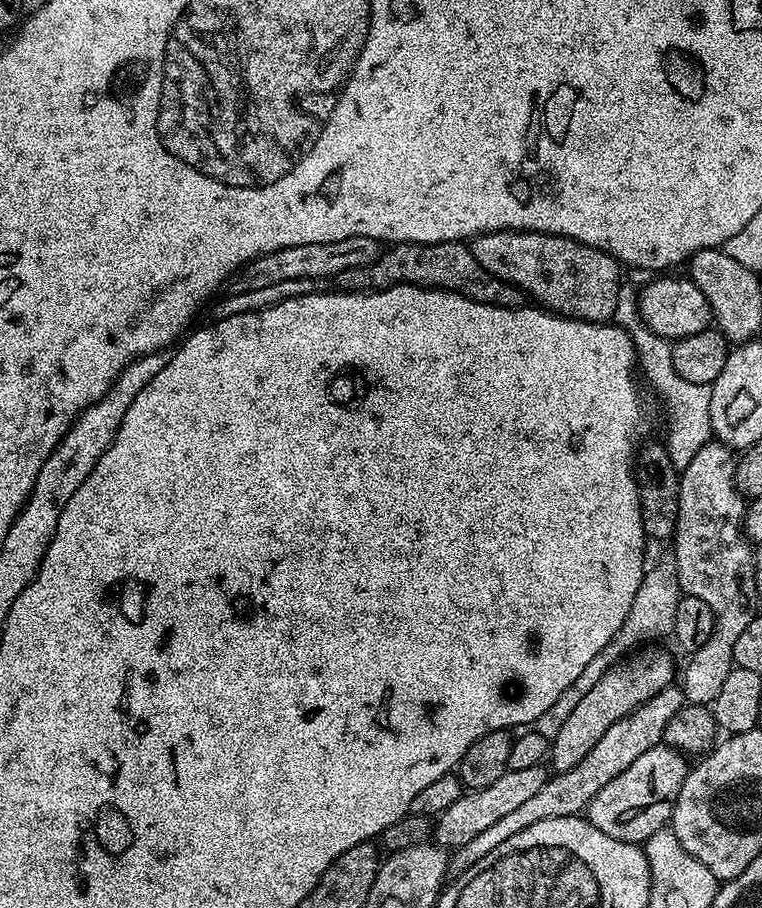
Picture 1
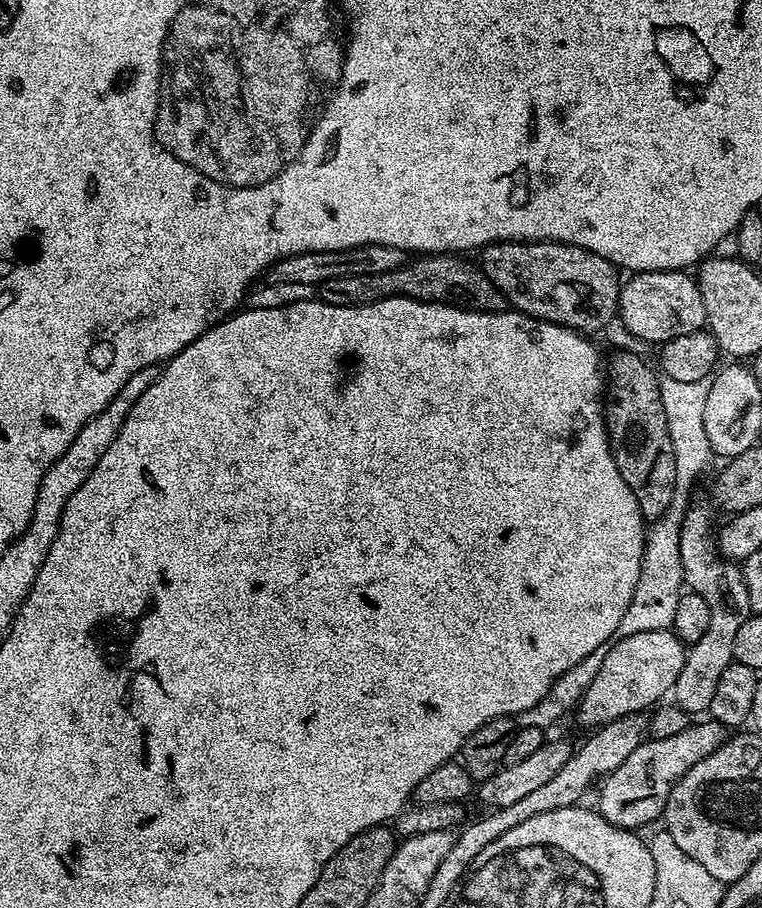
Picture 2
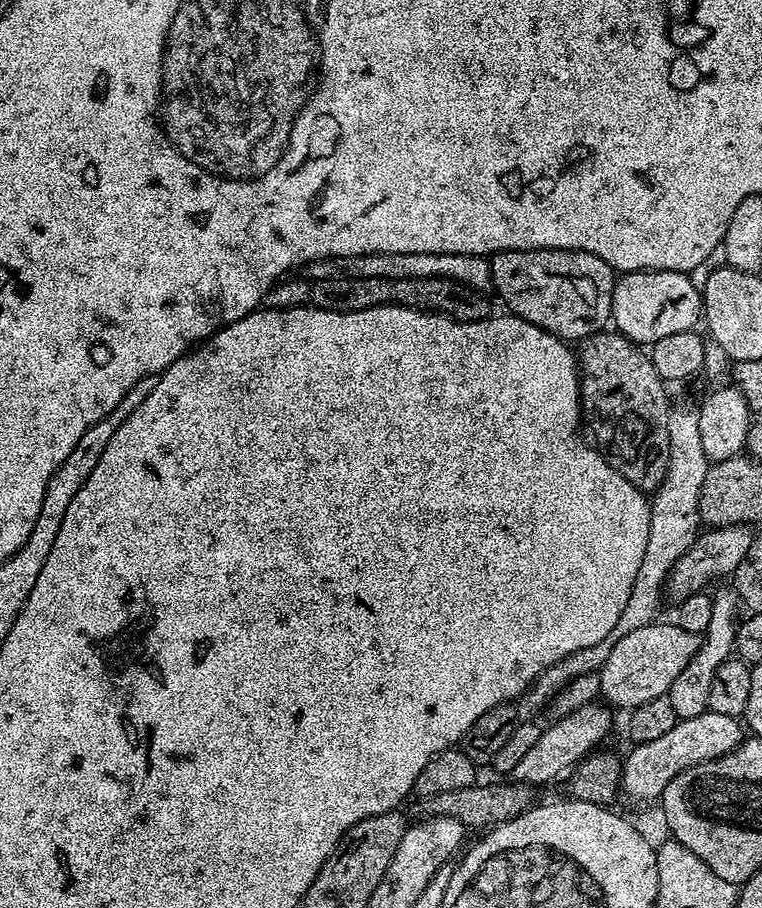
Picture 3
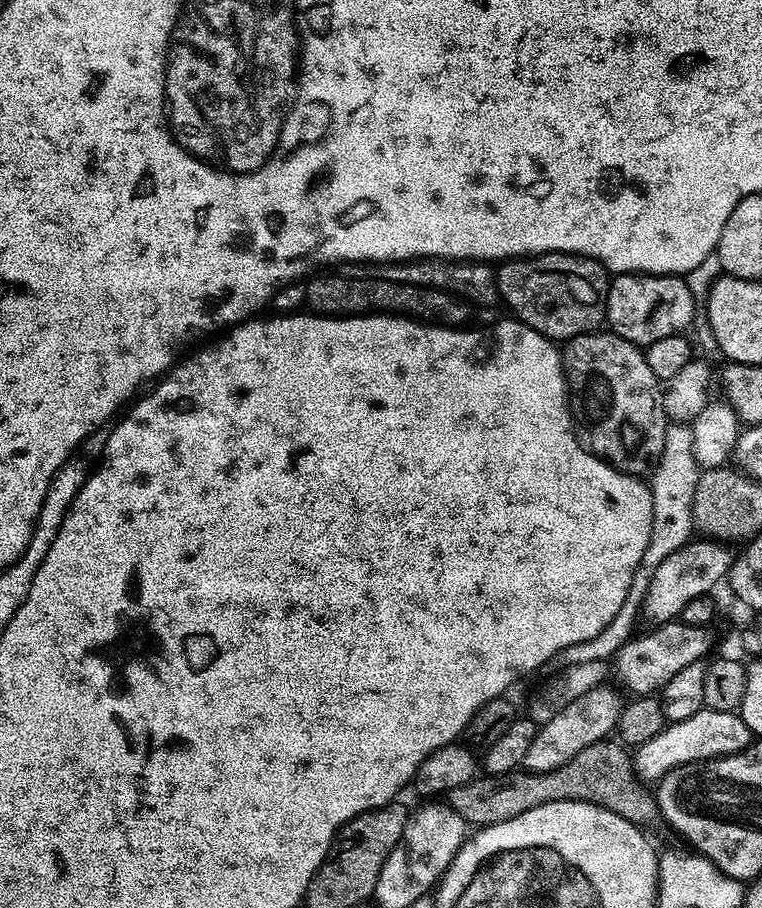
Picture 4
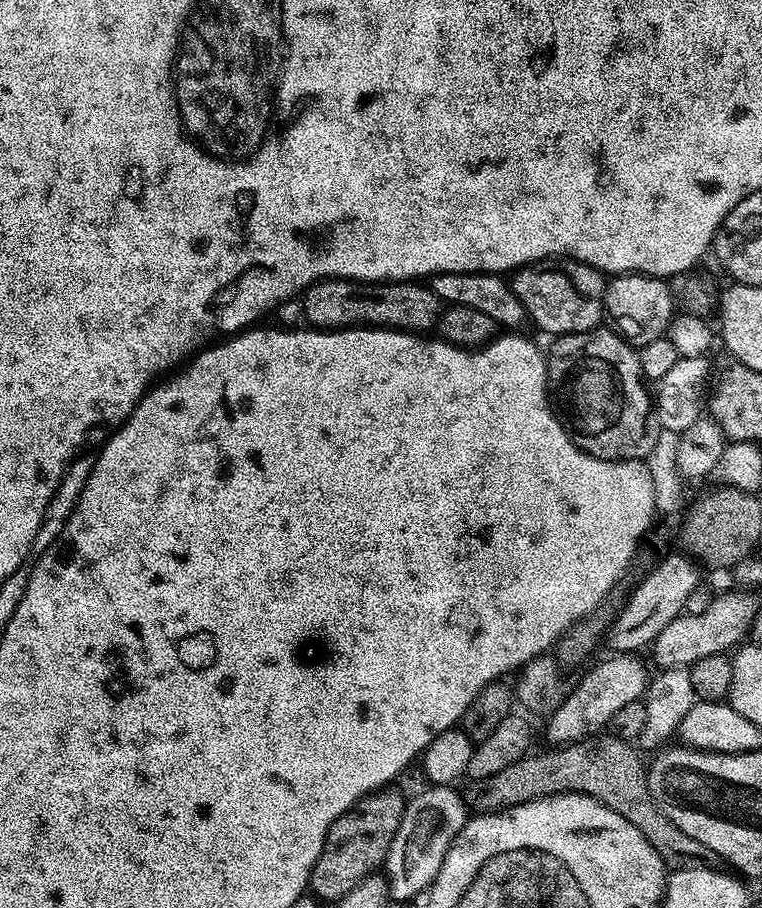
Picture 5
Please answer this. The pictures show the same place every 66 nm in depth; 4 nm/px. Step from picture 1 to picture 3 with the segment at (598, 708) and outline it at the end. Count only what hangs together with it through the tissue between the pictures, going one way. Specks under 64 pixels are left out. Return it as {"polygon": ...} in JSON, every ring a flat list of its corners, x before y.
{"polygon":[[653,622,631,631,610,650,610,656,598,669,603,699,613,709,631,710,659,696,667,696,674,678,678,678,678,674,686,670,686,662,698,654,700,642,699,635,684,630,677,622]]}

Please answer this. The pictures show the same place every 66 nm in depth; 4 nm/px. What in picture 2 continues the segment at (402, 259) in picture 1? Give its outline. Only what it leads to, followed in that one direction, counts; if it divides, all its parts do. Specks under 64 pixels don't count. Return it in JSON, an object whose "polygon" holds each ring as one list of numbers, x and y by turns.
{"polygon":[[432,254,427,258,416,258,398,270,390,270,386,274,370,274,369,276,347,276,346,278,330,278,330,282,319,285,319,299,334,306,350,306,351,304,369,304,385,300,391,296,405,296,422,302,435,304,452,304,455,308,471,308,473,312,507,312,510,305,506,294,486,278,486,274,478,267,472,268,463,264,463,259,452,254]]}

